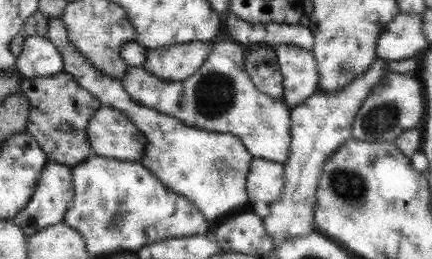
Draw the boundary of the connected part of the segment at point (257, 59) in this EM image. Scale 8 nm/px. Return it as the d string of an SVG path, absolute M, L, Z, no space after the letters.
M265 46L248 53L245 56L245 71L259 91L283 101L282 75L273 48Z

